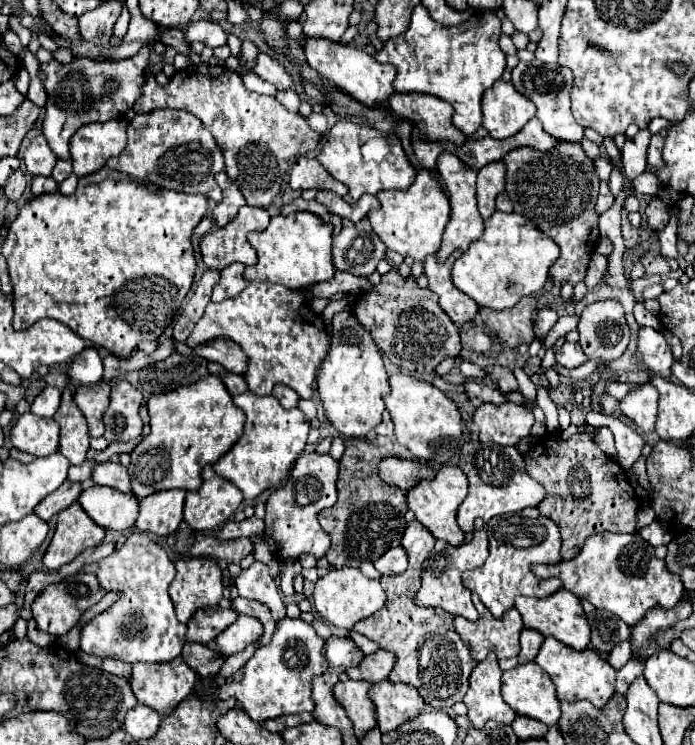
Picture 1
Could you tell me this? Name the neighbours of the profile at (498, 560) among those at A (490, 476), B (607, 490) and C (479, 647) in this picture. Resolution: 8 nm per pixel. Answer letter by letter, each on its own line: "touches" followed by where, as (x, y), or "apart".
A: touches (511, 512)
B: touches (556, 526)
C: touches (488, 608)

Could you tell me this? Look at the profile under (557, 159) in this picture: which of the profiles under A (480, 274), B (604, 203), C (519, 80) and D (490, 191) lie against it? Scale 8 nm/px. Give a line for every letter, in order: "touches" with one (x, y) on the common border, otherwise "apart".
A: touches (542, 232)
B: touches (596, 200)
C: touches (570, 142)
D: touches (505, 174)

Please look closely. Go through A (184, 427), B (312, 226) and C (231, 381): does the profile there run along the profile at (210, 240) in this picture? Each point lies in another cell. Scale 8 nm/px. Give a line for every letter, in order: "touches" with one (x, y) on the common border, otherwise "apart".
A: apart
B: touches (250, 243)
C: apart

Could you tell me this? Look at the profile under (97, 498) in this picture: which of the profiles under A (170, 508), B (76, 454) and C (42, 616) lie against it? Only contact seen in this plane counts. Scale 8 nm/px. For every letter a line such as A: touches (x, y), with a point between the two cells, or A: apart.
A: touches (137, 514)
B: apart
C: apart

